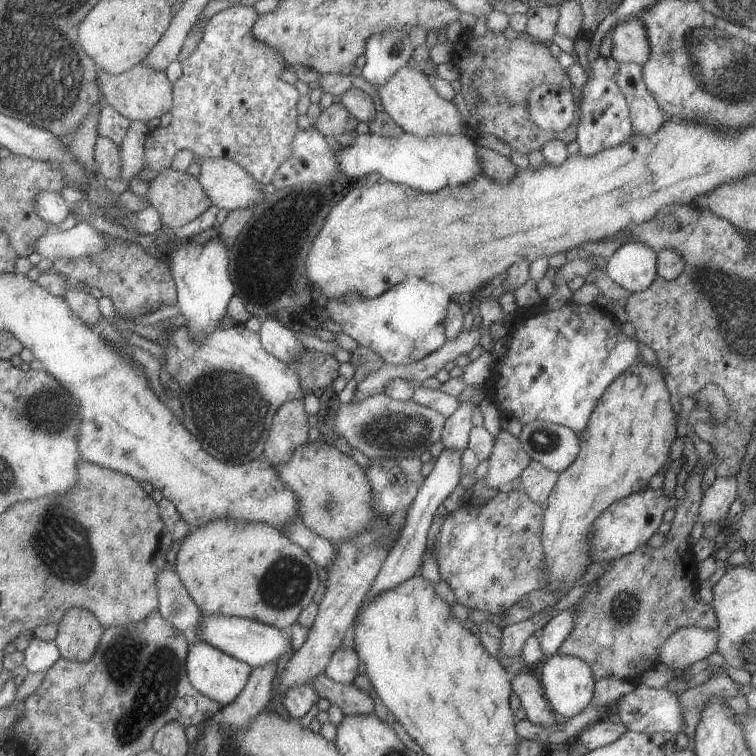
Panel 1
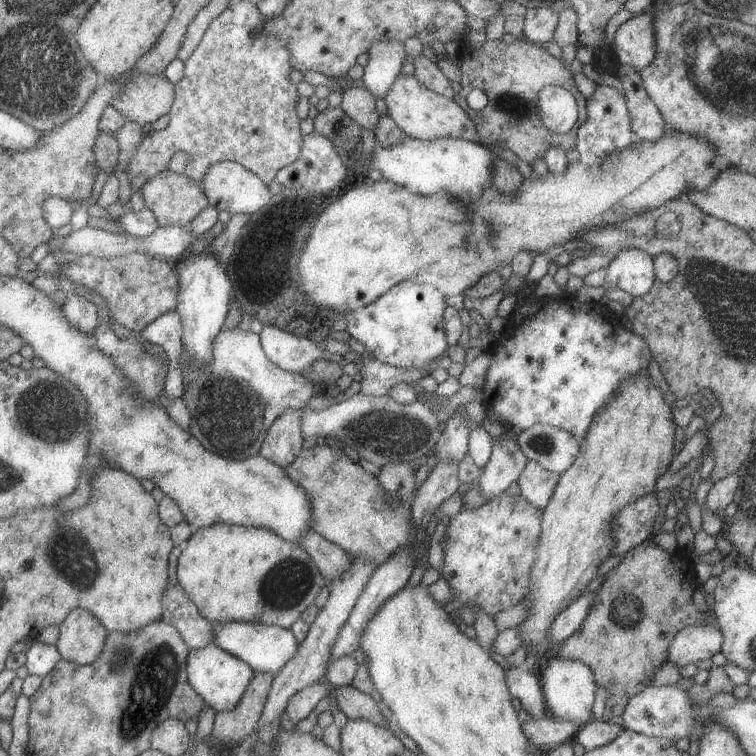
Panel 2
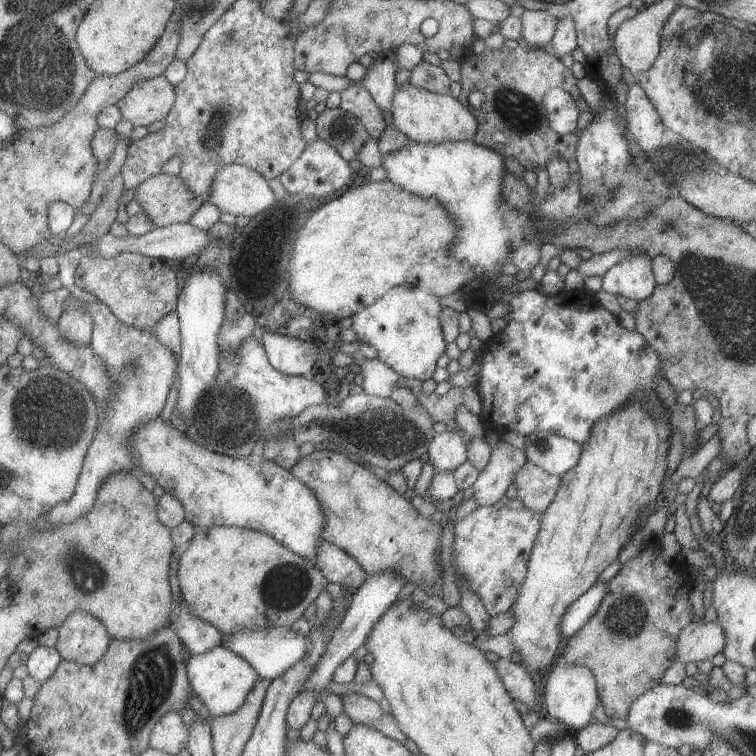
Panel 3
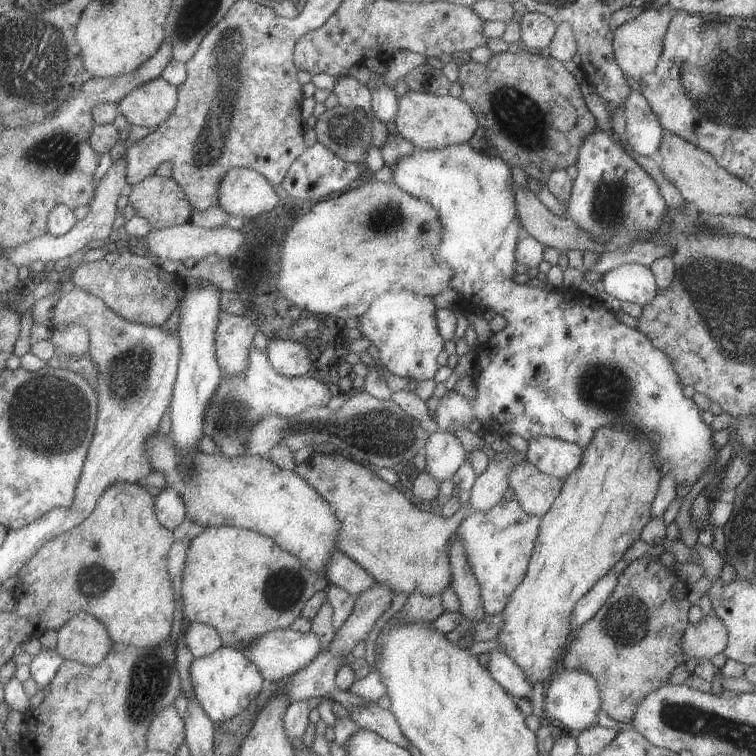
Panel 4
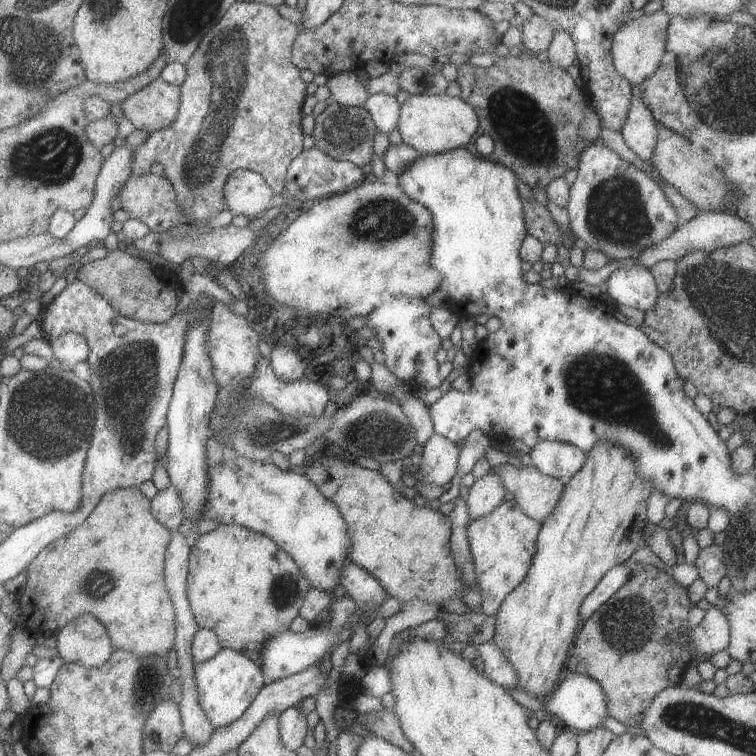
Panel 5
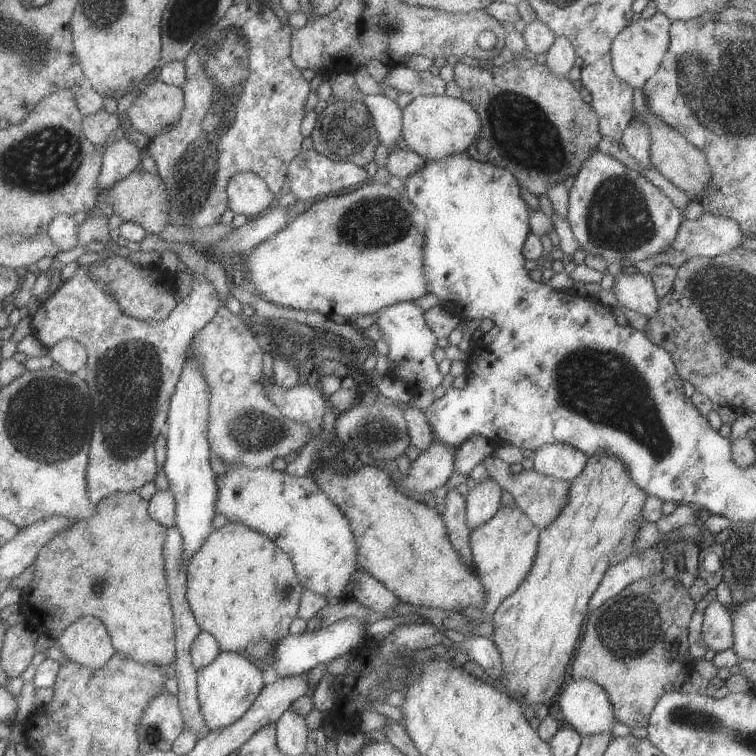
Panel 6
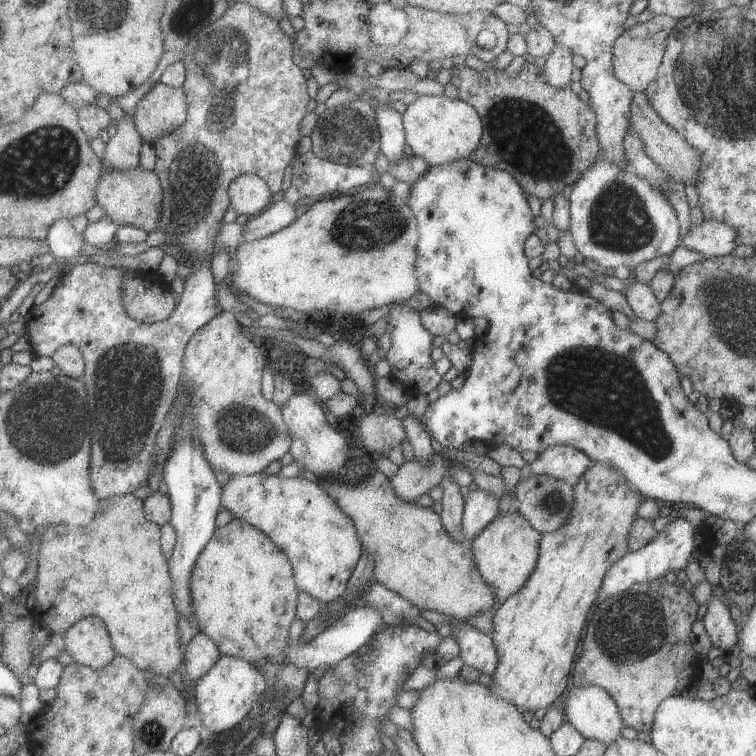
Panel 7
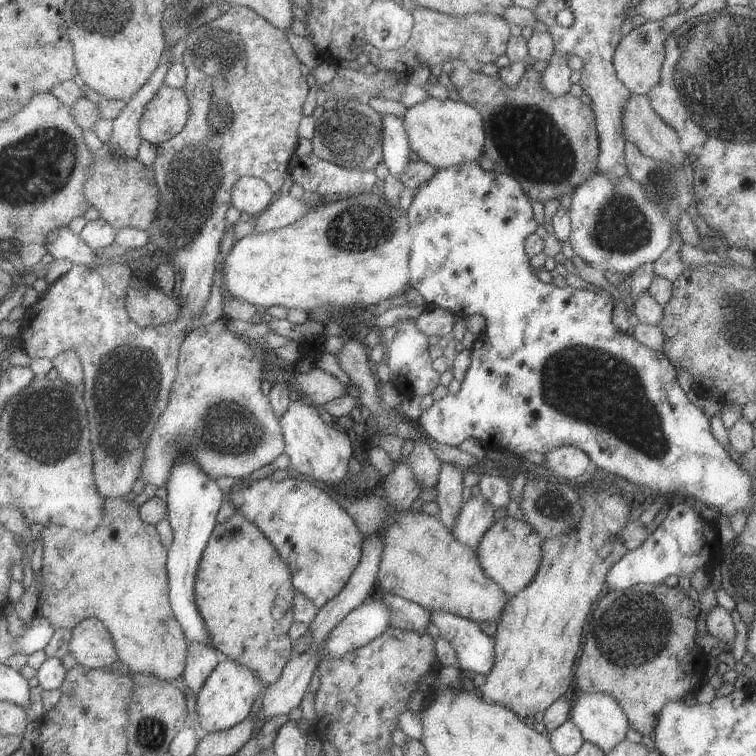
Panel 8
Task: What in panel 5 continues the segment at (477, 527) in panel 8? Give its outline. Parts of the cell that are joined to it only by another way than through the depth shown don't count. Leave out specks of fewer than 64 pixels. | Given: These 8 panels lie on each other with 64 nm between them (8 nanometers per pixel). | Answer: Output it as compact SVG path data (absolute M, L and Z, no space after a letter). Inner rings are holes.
M490 469L482 478L475 479L469 488L468 512L472 519L477 519L490 514L504 498L506 488L499 474Z

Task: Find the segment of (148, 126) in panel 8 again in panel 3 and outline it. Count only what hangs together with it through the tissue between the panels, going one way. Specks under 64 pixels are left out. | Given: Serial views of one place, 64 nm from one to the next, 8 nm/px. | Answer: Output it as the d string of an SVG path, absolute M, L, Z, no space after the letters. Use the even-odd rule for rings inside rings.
M162 74L137 82L115 105L124 120L130 120L135 126L148 126L165 119L175 100L175 86Z

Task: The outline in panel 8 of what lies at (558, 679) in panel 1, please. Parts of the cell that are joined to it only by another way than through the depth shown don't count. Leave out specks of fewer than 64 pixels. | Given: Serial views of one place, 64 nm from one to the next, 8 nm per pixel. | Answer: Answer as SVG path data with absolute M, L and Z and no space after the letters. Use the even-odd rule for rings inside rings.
M580 692L571 702L570 720L578 726L585 741L597 744L605 754L622 742L630 725L620 703L610 694L598 692Z

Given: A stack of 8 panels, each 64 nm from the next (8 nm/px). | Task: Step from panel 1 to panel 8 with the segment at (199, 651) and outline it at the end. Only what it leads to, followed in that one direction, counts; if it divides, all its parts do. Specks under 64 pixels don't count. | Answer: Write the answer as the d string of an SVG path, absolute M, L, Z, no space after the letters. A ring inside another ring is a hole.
M222 657L216 668L206 678L197 692L197 717L199 725L209 733L225 731L246 719L258 694L265 689L264 684L253 670L231 658Z

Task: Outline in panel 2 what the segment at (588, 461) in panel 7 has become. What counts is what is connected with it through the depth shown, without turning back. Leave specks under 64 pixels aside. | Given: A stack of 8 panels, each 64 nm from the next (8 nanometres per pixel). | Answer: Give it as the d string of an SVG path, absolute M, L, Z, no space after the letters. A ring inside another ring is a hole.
M536 423L518 433L517 443L529 460L556 474L568 470L580 452L579 439L555 426Z

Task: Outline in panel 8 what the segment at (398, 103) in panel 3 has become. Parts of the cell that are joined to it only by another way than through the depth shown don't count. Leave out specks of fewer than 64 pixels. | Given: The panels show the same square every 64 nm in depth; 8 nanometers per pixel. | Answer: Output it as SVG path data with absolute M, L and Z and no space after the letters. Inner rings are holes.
M428 96L425 101L407 108L403 116L403 125L411 150L437 169L467 162L479 164L486 136L483 116L466 101Z

